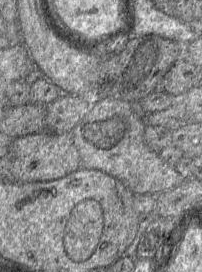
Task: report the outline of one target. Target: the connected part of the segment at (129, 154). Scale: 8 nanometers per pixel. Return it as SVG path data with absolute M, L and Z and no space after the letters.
M109 96L95 97L89 111L82 120L71 130L74 144L81 158L81 168L103 171L128 187L133 194L158 194L170 190L184 180L177 172L175 166L163 161L159 153L152 150L144 140L146 115L138 115L134 110L134 104L128 101Z

